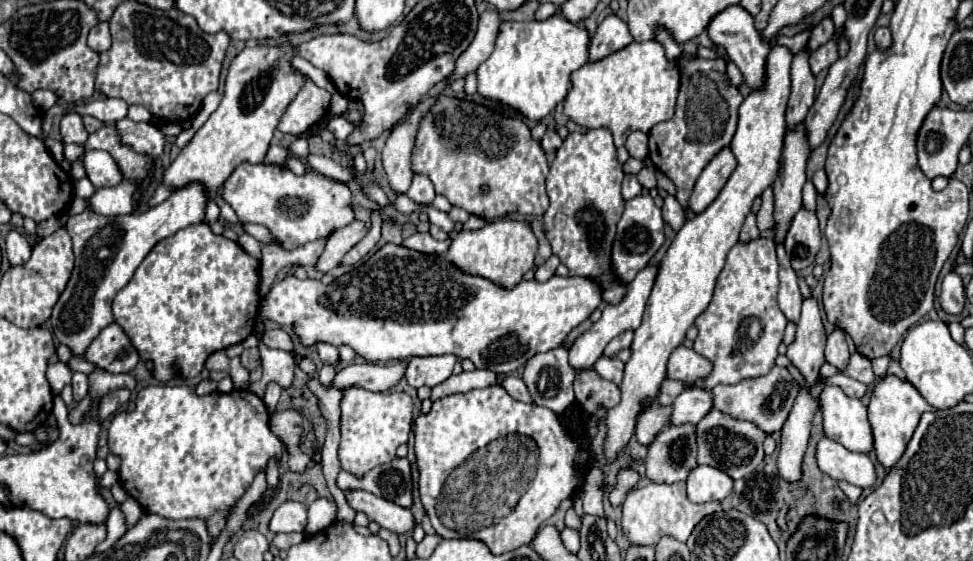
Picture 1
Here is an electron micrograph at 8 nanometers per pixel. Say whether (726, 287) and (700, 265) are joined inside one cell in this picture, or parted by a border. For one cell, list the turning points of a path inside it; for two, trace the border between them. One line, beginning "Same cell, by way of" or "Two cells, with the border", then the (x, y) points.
Two cells, with the border (695, 325), (696, 319), (706, 311), (712, 302), (718, 277), (724, 268), (730, 249), (739, 242)

